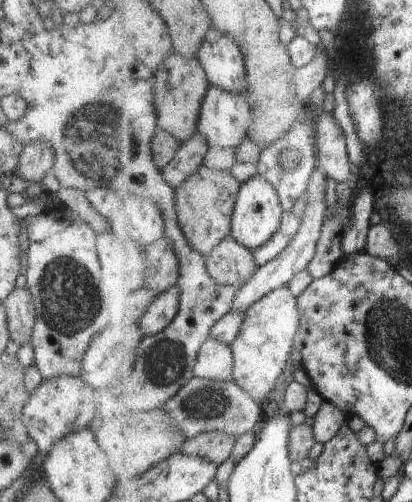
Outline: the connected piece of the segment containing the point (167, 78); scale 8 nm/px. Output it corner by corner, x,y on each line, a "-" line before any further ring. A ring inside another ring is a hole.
171,55
156,72
155,103
159,111
159,130
171,132
182,143
189,141
199,127
202,107
210,91
205,67
197,59
185,59
185,55

